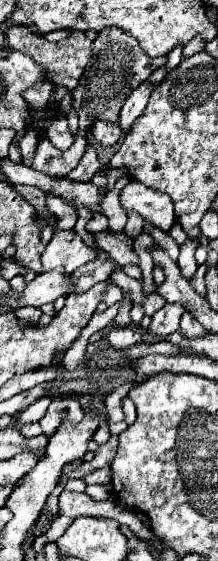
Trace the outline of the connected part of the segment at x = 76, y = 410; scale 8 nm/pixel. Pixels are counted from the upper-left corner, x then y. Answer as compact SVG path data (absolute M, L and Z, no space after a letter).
M61 395L61 397L53 399L53 403L47 409L47 413L39 421L39 425L43 429L43 435L51 437L63 419L69 419L73 423L83 419L81 403L77 401L75 395Z

